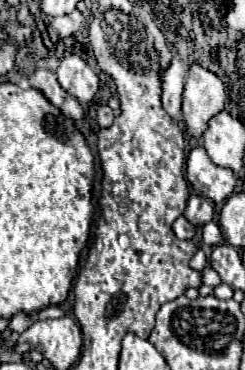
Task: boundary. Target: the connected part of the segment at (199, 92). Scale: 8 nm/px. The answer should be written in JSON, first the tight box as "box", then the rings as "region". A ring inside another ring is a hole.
{"box":[183,64,225,138],"region":[[[191,64],[183,92],[183,122],[187,134],[201,138],[209,120],[223,110],[225,98],[223,82],[199,64]]]}

